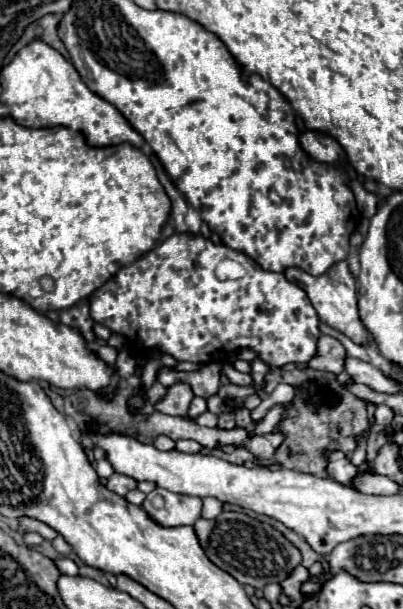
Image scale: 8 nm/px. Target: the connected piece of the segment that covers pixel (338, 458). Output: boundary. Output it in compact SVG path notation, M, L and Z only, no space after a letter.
M326 450L326 456L330 458L330 462L328 462L328 474L330 474L330 478L340 482L340 484L344 484L344 486L350 486L348 484L350 478L366 468L366 464L362 464L360 468L352 466L348 460L344 460L344 454L340 450L334 450L334 452Z

